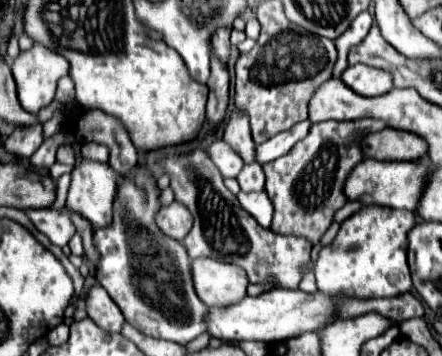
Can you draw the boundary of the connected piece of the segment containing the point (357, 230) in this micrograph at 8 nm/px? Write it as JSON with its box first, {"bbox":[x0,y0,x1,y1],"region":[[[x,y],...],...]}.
{"bbox":[314,206,416,298],"region":[[[386,206],[360,208],[356,214],[352,214],[348,220],[340,224],[340,230],[334,242],[320,250],[320,256],[314,266],[318,290],[330,296],[344,292],[348,298],[382,298],[382,296],[398,296],[398,294],[410,292],[412,278],[406,264],[406,252],[408,252],[408,232],[414,226],[416,226],[416,216],[412,210],[394,210]]]}

